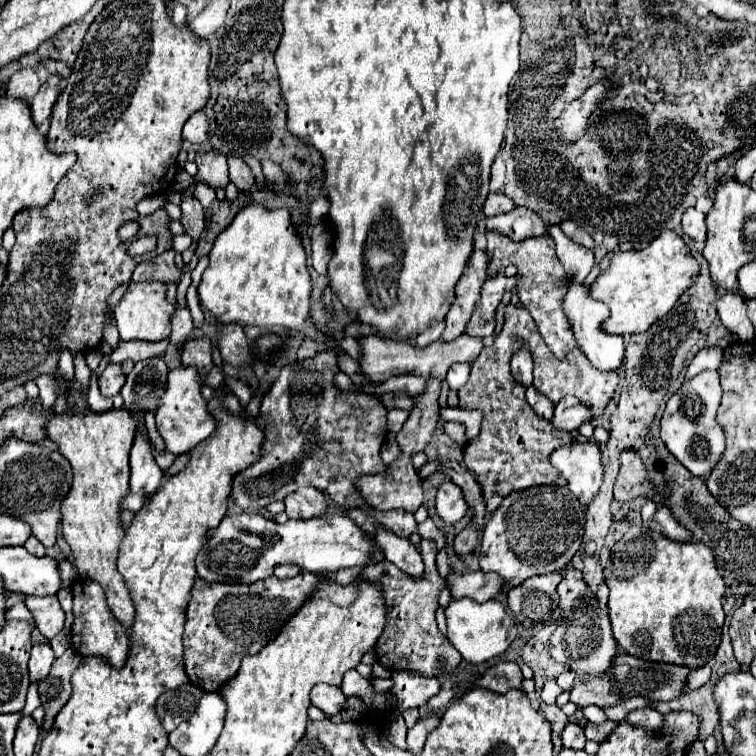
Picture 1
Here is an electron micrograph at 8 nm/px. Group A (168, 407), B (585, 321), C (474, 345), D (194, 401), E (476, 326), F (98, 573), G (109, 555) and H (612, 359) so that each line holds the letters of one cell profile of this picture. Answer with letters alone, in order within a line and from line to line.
A D
B H
C
E
F G

